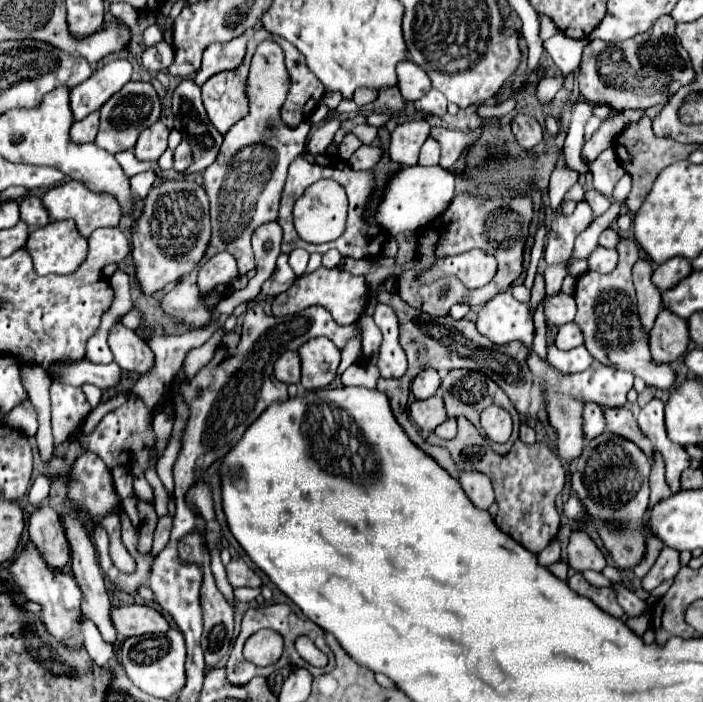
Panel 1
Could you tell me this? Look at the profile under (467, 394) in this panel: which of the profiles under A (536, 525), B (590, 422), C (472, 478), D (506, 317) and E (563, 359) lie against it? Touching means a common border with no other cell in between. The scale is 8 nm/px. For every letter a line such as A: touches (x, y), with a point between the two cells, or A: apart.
A: touches (467, 420)
B: apart
C: apart
D: apart
E: apart

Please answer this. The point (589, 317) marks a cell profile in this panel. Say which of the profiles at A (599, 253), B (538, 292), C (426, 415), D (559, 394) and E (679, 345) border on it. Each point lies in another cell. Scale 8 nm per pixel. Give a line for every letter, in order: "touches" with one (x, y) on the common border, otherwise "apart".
A: touches (614, 266)
B: apart
C: apart
D: touches (614, 368)
E: touches (651, 355)

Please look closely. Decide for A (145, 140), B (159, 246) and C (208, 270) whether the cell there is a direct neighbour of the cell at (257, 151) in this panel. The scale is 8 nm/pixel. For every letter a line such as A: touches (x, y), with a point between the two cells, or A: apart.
A: apart
B: touches (209, 218)
C: touches (227, 252)

